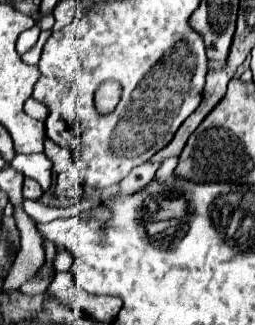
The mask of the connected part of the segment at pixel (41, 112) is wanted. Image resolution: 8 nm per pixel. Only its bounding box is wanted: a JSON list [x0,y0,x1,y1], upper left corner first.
[25,100,47,120]

